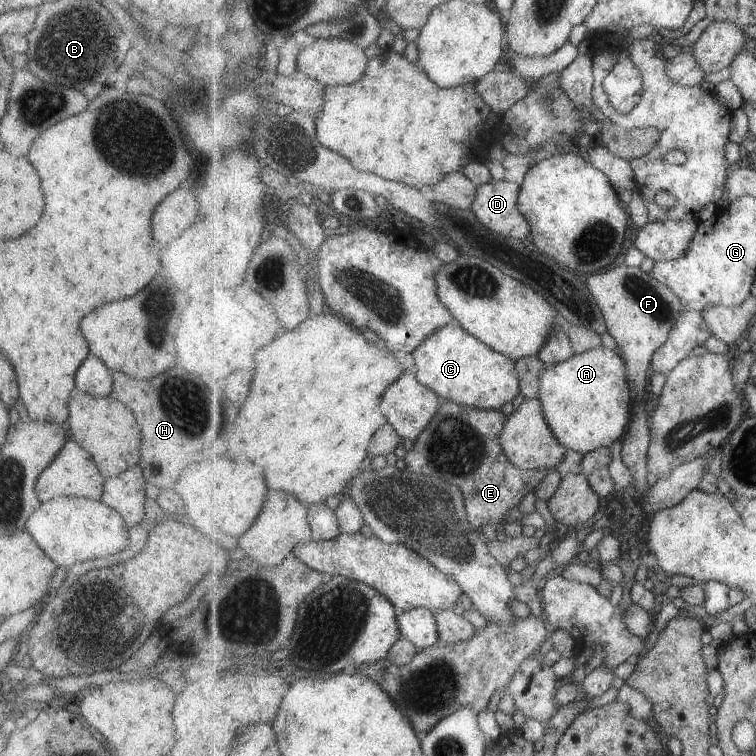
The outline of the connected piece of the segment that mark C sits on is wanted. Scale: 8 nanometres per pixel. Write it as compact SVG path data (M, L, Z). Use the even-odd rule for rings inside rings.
M452 323L431 334L413 353L416 377L444 401L479 409L499 410L521 393L516 362Z

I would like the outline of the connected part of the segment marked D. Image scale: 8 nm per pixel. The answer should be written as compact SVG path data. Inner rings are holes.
M491 179L478 186L471 212L495 236L522 242L532 233L532 227L518 207L520 191L519 184L515 182Z

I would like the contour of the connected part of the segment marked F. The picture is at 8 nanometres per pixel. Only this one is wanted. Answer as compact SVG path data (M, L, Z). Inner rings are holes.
M619 264L619 268L607 274L595 274L589 280L591 294L603 312L608 333L615 339L618 351L625 360L629 386L633 386L633 421L622 440L622 458L629 470L633 470L633 486L637 495L647 492L647 458L651 443L650 396L648 378L651 374L653 356L669 341L671 330L683 312L679 296L667 286L643 272L639 267Z

